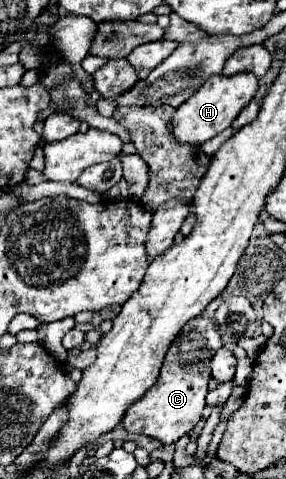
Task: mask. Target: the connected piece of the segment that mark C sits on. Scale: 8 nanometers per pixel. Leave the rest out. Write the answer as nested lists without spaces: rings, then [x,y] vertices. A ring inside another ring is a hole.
[[[197,316],[189,320],[177,338],[173,340],[161,374],[157,382],[147,390],[147,394],[129,408],[129,412],[123,418],[123,426],[127,432],[133,434],[145,434],[151,438],[161,440],[163,444],[173,444],[181,436],[189,434],[193,426],[201,420],[201,412],[205,408],[205,396],[207,396],[207,384],[211,380],[211,370],[209,362],[213,354],[223,346],[223,340],[217,336],[217,324],[211,318]],[[207,334],[213,334],[211,338]]]

